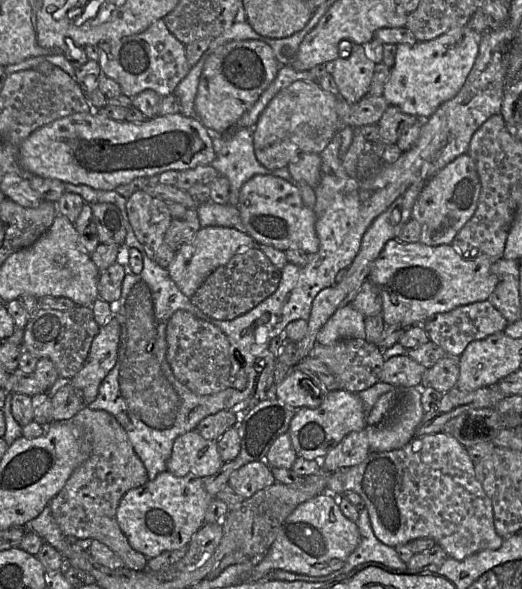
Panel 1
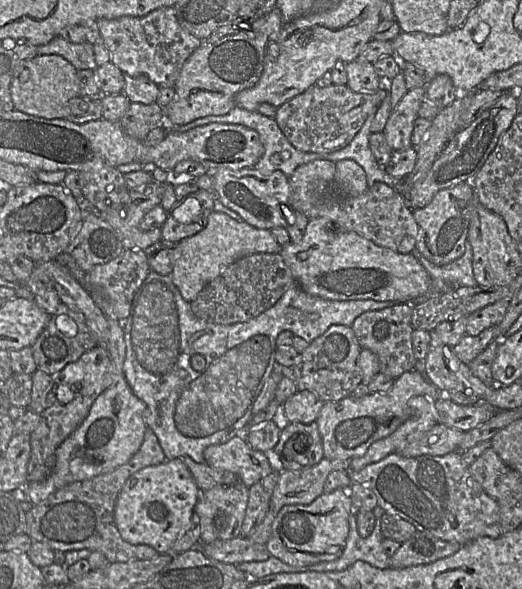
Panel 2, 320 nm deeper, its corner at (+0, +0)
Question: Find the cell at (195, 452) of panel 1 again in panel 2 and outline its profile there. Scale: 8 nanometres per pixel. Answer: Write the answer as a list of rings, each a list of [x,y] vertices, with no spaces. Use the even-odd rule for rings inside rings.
[[[239,436],[223,444],[208,446],[204,459],[211,467],[236,475],[247,487],[274,471],[266,454],[253,449]]]

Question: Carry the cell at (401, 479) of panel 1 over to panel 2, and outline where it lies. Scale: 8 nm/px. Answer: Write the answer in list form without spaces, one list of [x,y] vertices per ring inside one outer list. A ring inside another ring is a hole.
[[[454,451],[444,456],[406,458],[392,453],[359,471],[350,471],[352,483],[368,486],[385,513],[411,523],[416,531],[460,545],[477,538],[501,536],[499,508],[475,481],[462,458]]]

